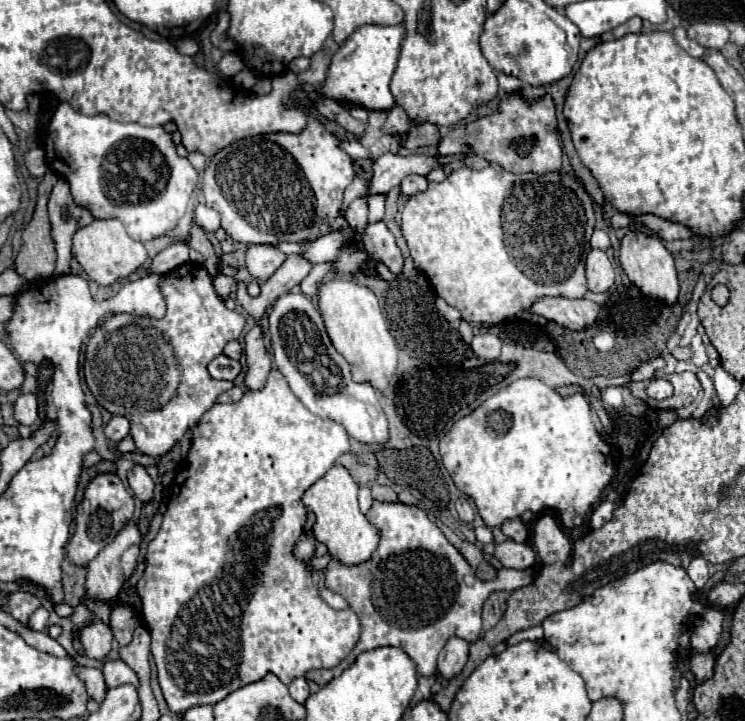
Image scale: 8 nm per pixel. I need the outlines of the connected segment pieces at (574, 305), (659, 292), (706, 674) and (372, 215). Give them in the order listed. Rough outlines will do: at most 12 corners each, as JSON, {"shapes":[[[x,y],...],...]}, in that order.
{"shapes":[[[541,297],[529,313],[567,329],[585,329],[599,315],[587,299]],[[627,231],[619,259],[649,297],[675,303],[673,255],[659,237]],[[713,653],[691,655],[689,665],[697,681],[711,677]],[[383,195],[369,197],[367,223],[377,223],[385,213]]]}

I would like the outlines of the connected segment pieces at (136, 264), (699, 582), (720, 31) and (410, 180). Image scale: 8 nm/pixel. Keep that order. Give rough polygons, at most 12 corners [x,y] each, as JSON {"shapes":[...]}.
{"shapes":[[[93,219],[73,235],[73,257],[99,285],[147,261],[119,219]],[[695,557],[687,575],[697,589],[703,589],[709,579],[707,561]],[[695,23],[687,35],[705,49],[721,49],[729,31],[715,23]],[[407,175],[401,181],[401,193],[407,197],[425,191],[423,175]]]}

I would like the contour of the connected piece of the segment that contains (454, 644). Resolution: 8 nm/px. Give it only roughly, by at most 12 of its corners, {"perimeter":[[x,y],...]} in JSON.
{"perimeter":[[449,639],[437,657],[437,671],[451,681],[469,657],[469,643]]}

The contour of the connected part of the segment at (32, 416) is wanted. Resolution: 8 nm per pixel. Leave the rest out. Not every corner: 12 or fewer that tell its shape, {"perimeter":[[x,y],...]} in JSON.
{"perimeter":[[19,395],[15,419],[33,427],[37,417],[37,397]]}

